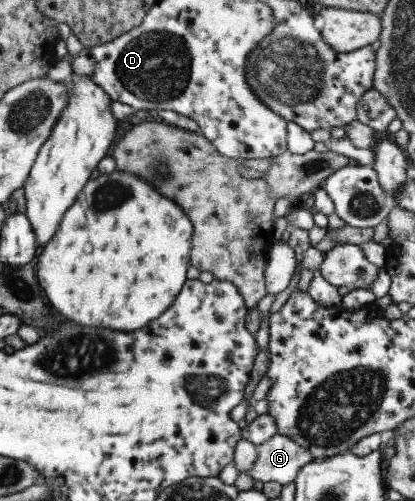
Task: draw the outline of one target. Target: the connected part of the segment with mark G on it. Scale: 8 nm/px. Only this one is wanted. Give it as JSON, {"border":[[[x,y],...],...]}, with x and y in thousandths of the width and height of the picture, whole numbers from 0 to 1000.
{"border":[[[663,864],[622,886],[622,908],[595,948],[624,962],[663,960],[672,966],[701,962],[716,940],[754,918],[735,894],[711,886],[694,870]]]}

